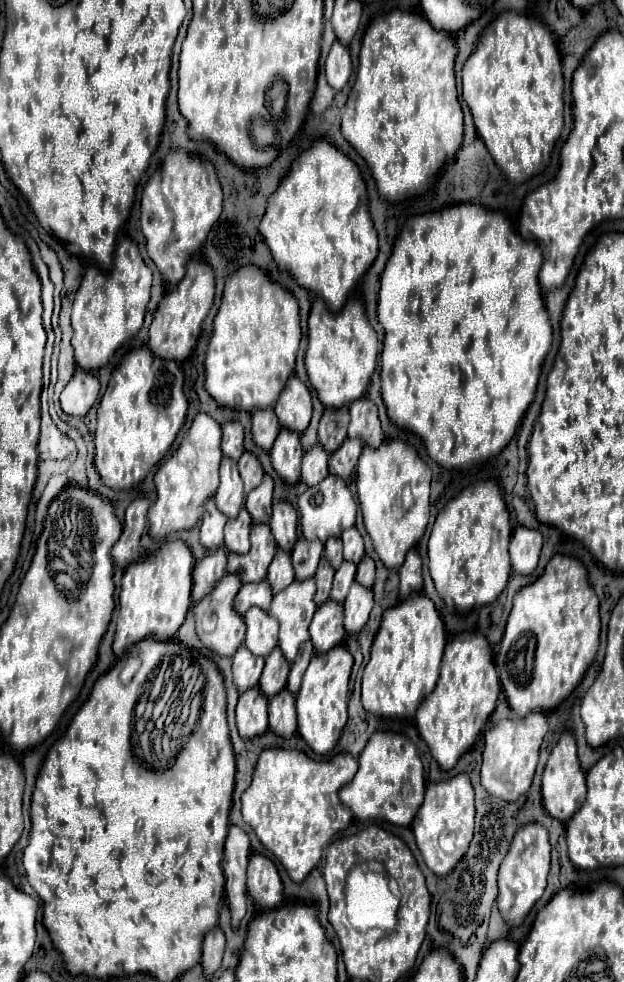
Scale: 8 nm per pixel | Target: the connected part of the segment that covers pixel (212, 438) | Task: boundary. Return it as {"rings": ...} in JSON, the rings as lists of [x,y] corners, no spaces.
{"rings":[[[198,414],[188,434],[182,438],[178,450],[158,468],[154,476],[156,502],[148,510],[150,538],[160,540],[172,532],[192,530],[200,524],[204,516],[204,504],[216,494],[218,488],[218,468],[222,460],[220,436],[220,424],[208,414]]]}

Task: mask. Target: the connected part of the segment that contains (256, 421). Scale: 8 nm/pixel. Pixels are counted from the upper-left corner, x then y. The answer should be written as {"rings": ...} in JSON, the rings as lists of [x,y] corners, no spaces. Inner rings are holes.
{"rings":[[[272,408],[252,412],[252,436],[258,448],[270,452],[278,432],[280,432],[280,422],[276,420],[276,414],[272,412]]]}

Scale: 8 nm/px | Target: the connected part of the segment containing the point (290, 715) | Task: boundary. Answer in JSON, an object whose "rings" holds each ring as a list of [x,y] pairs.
{"rings":[[[284,688],[280,694],[268,702],[270,730],[282,738],[292,738],[296,734],[296,706],[294,696]]]}

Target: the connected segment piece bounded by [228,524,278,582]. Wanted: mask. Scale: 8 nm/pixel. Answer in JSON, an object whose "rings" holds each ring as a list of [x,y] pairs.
{"rings":[[[268,524],[252,526],[250,540],[252,550],[248,554],[228,554],[228,572],[240,572],[244,582],[260,582],[266,578],[278,546]]]}

